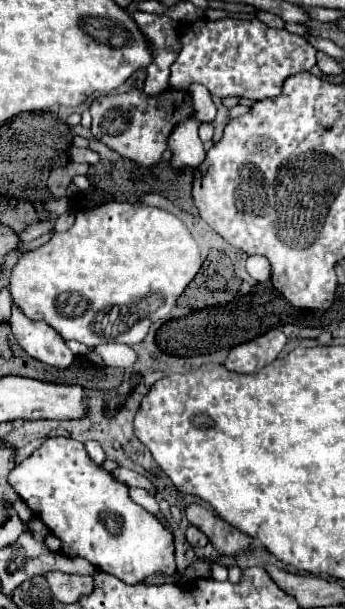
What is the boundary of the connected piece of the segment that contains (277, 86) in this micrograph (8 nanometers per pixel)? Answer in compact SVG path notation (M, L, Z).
M202 18L180 32L182 50L172 66L170 86L188 90L192 82L204 84L212 96L240 96L252 102L276 98L282 94L284 80L292 74L306 72L316 64L314 46L298 34L276 30L254 20Z

